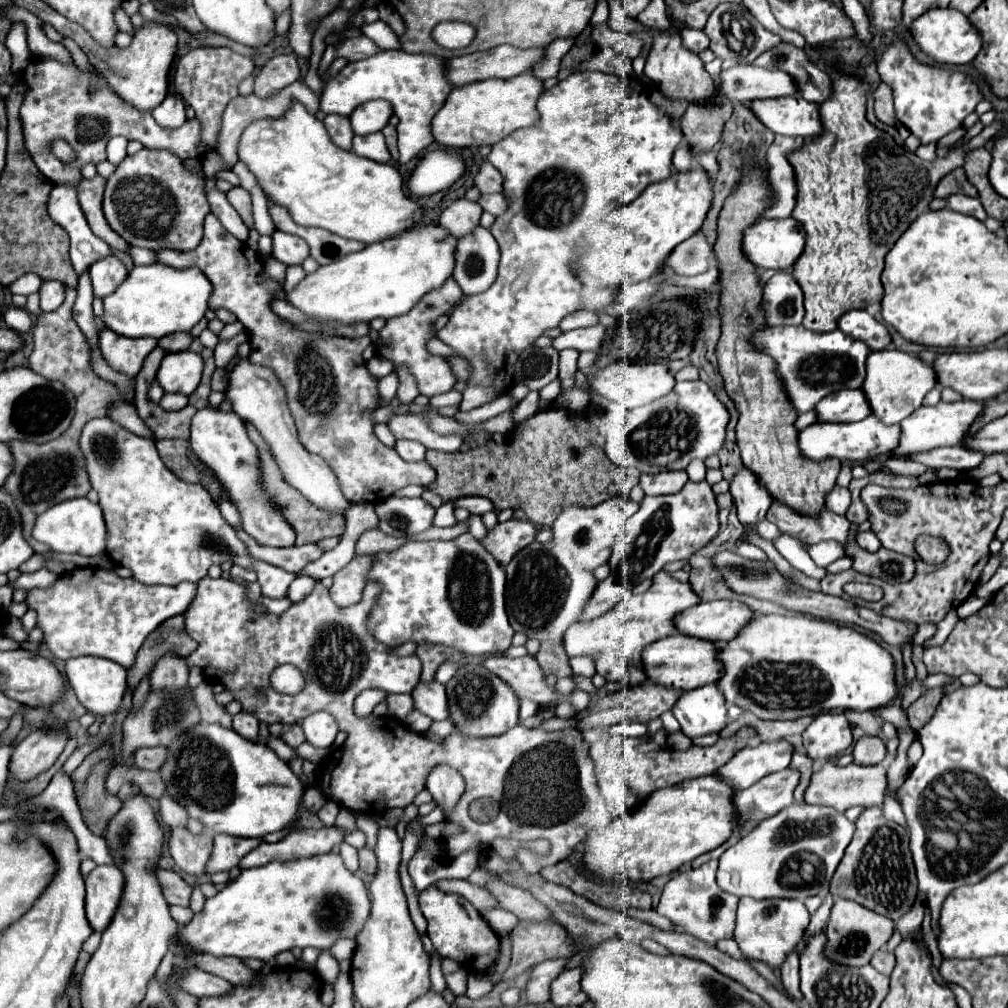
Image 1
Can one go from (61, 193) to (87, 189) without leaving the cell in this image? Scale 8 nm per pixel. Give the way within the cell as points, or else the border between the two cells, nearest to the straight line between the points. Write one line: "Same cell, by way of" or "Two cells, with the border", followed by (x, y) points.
Two cells, with the border (75, 187), (80, 208), (86, 217), (91, 233), (94, 233), (95, 237), (107, 242), (111, 247)

